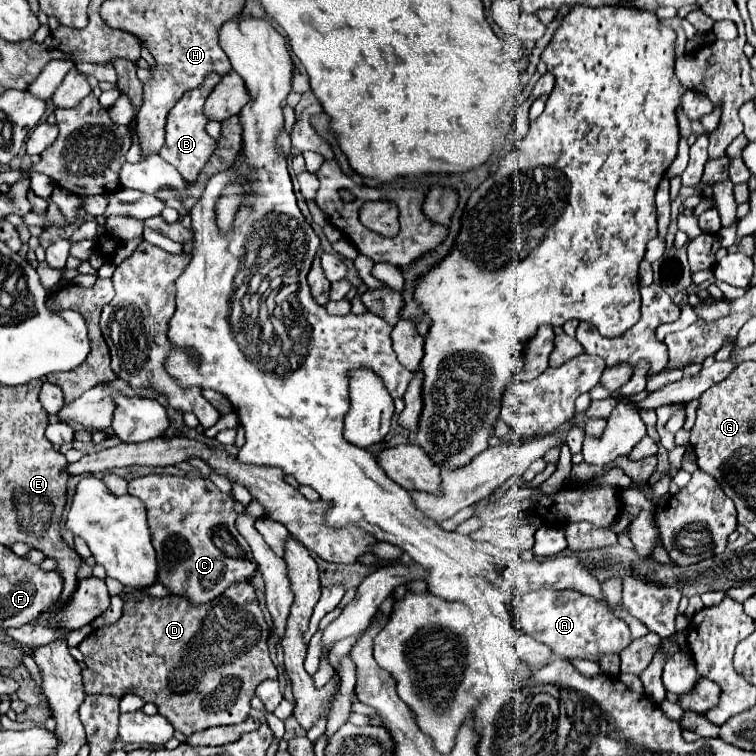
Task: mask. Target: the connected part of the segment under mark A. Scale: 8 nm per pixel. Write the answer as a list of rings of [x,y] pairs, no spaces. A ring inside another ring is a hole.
[[[540,589],[532,593],[524,593],[512,599],[512,619],[514,625],[520,627],[526,635],[544,643],[552,649],[552,653],[570,659],[590,659],[598,661],[598,657],[608,653],[620,653],[630,645],[628,627],[618,617],[612,617],[604,605],[596,605],[592,597],[584,597],[574,591],[554,591]]]

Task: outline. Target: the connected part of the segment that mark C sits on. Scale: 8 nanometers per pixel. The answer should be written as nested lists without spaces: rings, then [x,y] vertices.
[[[144,475],[144,477],[136,477],[128,483],[128,493],[132,493],[134,497],[142,499],[146,509],[148,509],[148,525],[152,531],[152,545],[156,549],[156,557],[158,557],[158,581],[162,585],[166,585],[172,595],[184,595],[188,597],[192,603],[204,603],[204,601],[212,601],[212,597],[216,597],[218,593],[224,593],[224,589],[228,589],[228,585],[236,583],[236,581],[244,581],[250,579],[256,571],[256,561],[252,557],[252,549],[248,545],[248,541],[238,533],[236,529],[236,511],[234,511],[234,501],[224,495],[210,479],[202,479],[202,477],[176,477],[176,475]]]

